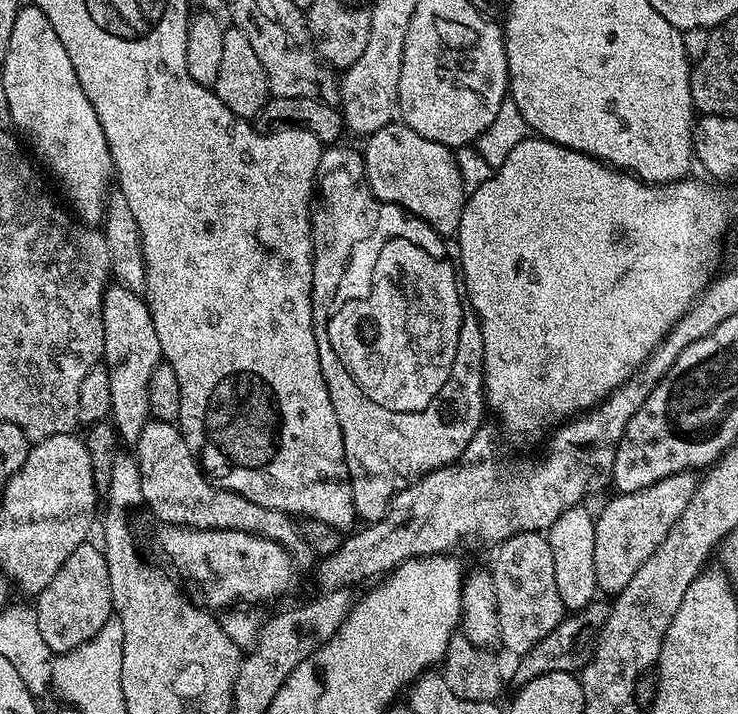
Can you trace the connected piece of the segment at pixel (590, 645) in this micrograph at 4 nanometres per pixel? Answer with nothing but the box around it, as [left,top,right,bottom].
[510,598,609,686]

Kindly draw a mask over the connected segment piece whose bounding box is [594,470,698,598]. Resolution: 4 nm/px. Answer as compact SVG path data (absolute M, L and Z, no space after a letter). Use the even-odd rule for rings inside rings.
M695 471L670 474L645 488L613 495L613 500L601 510L600 516L598 512L594 526L594 578L597 589L605 597L615 597L622 591L626 582L638 574L638 566L662 546L674 522L682 518L682 510L690 506L697 483Z

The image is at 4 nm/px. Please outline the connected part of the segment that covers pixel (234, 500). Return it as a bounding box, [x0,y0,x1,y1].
[134,419,304,550]

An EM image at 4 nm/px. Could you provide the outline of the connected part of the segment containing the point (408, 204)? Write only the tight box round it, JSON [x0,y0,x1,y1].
[363,122,466,237]

